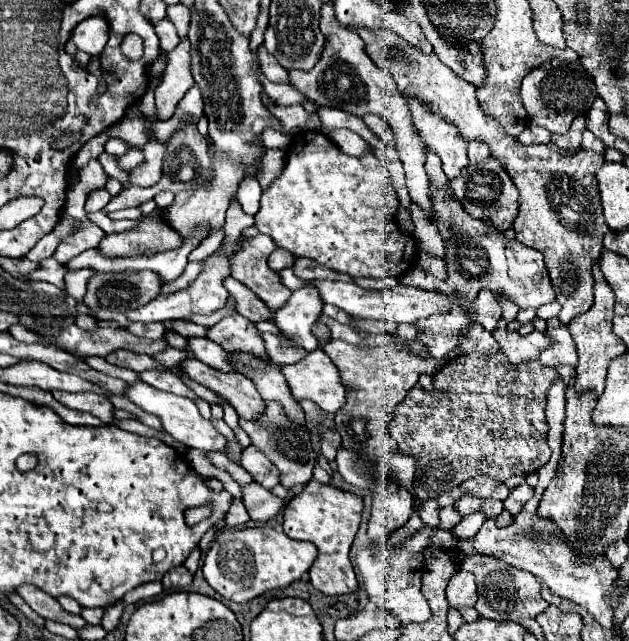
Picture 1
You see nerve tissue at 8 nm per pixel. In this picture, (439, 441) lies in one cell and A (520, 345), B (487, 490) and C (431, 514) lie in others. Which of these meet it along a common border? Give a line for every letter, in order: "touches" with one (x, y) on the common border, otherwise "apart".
A: touches (514, 362)
B: touches (482, 474)
C: touches (427, 501)

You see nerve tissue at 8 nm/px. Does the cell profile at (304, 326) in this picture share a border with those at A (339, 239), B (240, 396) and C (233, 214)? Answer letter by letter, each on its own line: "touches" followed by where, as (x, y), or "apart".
A: apart
B: apart
C: touches (284, 304)

